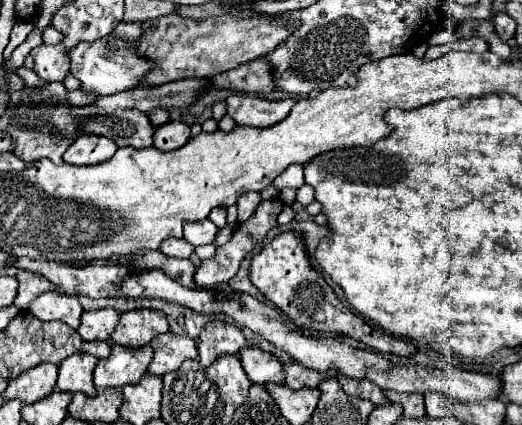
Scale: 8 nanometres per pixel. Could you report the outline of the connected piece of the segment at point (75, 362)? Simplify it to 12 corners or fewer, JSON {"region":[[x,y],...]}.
{"region":[[74,353],[60,363],[58,389],[96,395],[98,359]]}

